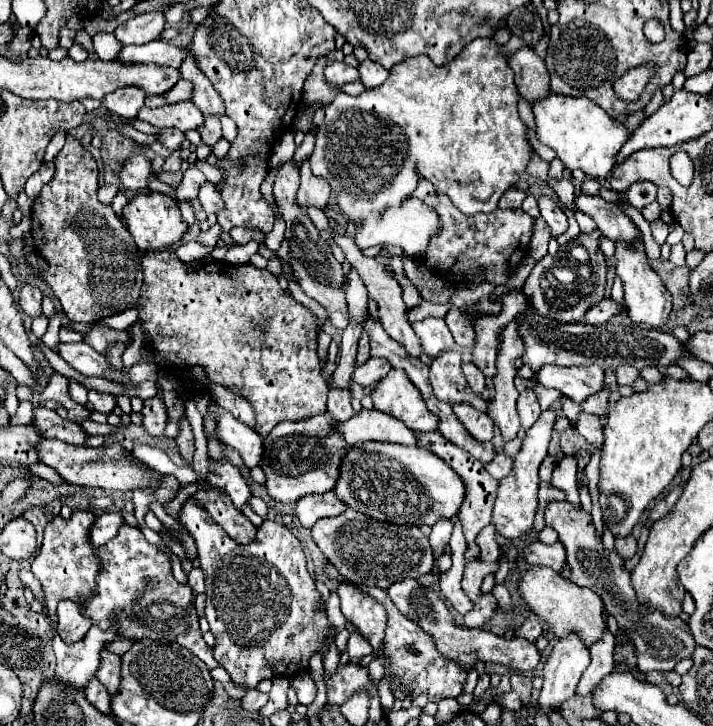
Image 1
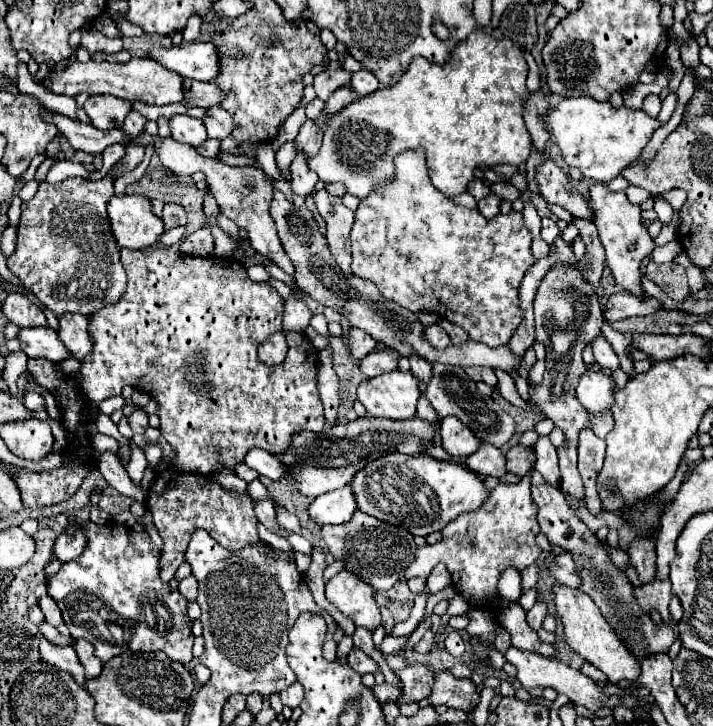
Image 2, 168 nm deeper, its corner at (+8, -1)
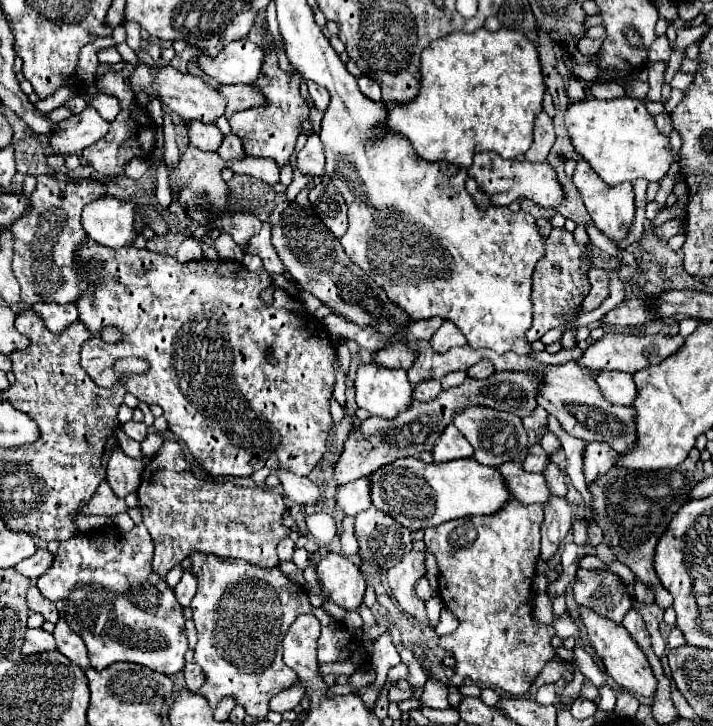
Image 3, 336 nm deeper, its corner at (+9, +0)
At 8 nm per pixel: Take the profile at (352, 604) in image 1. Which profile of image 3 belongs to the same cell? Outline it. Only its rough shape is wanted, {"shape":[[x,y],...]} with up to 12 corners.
{"shape":[[327,554],[317,574],[327,600],[359,610],[367,584],[349,558]]}

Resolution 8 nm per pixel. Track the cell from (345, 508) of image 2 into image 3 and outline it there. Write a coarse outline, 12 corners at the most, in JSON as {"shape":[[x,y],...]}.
{"shape":[[369,480],[339,486],[335,504],[343,516],[371,506]]}

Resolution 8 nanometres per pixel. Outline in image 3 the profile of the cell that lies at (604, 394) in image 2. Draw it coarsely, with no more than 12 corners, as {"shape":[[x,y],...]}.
{"shape":[[599,372],[595,378],[603,398],[631,406],[633,378],[627,372]]}

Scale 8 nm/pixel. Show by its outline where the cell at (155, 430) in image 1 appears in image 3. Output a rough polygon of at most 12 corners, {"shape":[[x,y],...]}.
{"shape":[[127,422],[123,430],[129,438],[143,442],[147,426],[143,422]]}

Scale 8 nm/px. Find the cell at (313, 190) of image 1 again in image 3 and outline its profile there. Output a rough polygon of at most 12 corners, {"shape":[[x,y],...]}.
{"shape":[[317,134],[297,154],[301,174],[323,176],[325,154]]}

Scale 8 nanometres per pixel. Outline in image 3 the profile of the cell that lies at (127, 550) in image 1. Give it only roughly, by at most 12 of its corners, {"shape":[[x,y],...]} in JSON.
{"shape":[[143,524],[61,542],[37,580],[93,668],[169,676],[183,606]]}

